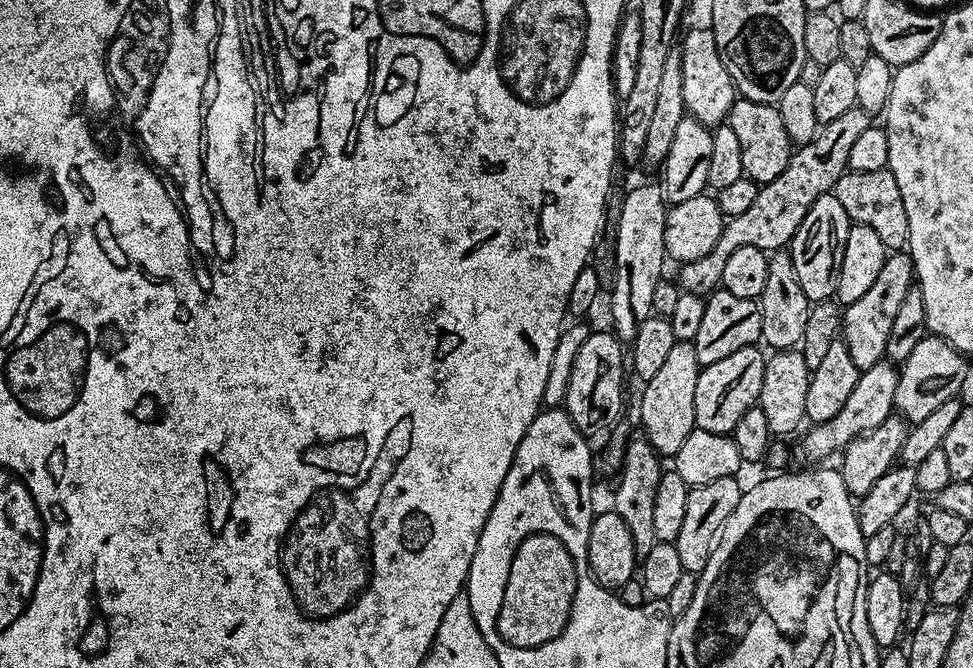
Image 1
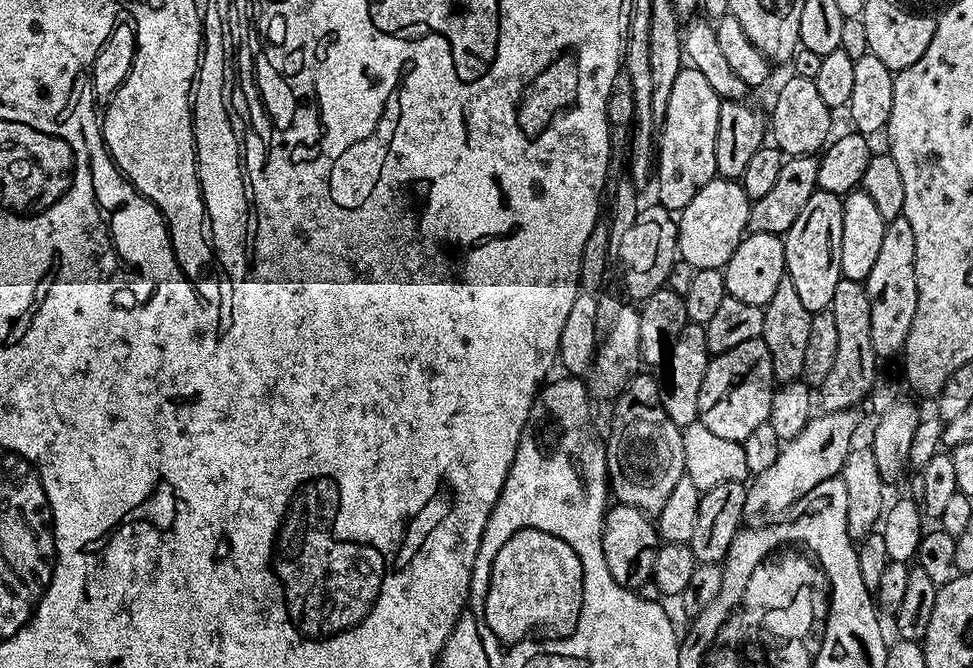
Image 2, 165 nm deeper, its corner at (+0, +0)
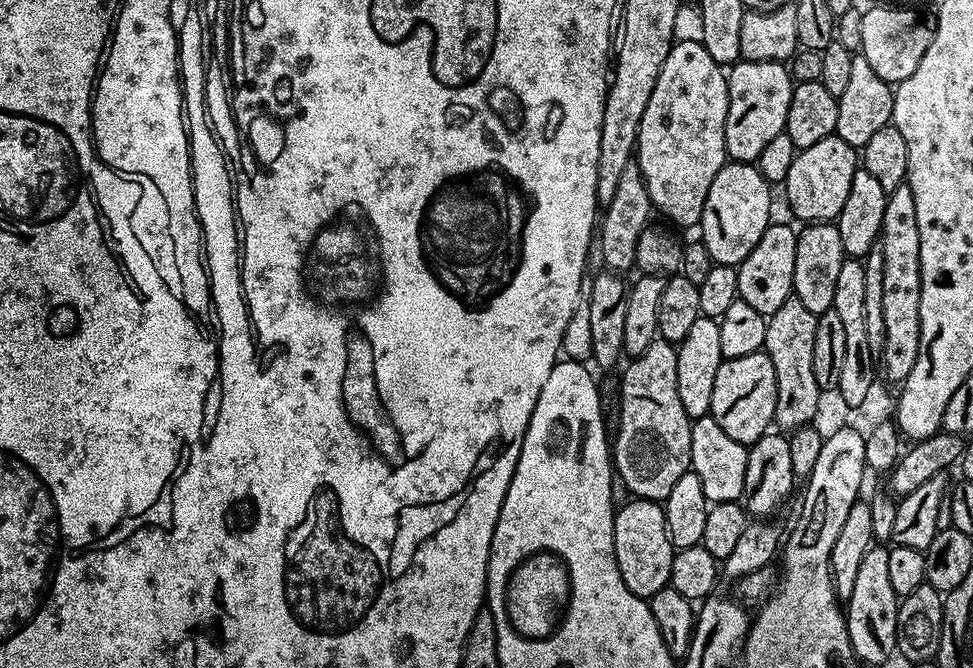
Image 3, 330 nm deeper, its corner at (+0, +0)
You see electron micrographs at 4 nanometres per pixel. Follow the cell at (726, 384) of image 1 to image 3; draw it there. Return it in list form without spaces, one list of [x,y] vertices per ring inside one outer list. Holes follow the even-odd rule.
[[[761,350],[754,354],[742,354],[742,358],[724,359],[714,378],[714,398],[710,398],[710,415],[734,442],[750,446],[773,427],[776,418],[776,379],[774,362]]]

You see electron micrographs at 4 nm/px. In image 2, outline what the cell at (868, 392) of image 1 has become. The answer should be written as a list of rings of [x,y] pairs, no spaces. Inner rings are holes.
[[[855,411],[824,412],[813,415],[812,420],[794,438],[783,441],[778,458],[766,470],[751,477],[747,485],[744,524],[749,528],[760,528],[784,515],[814,486],[827,480],[835,480],[844,468],[844,459],[854,447],[856,436]]]

